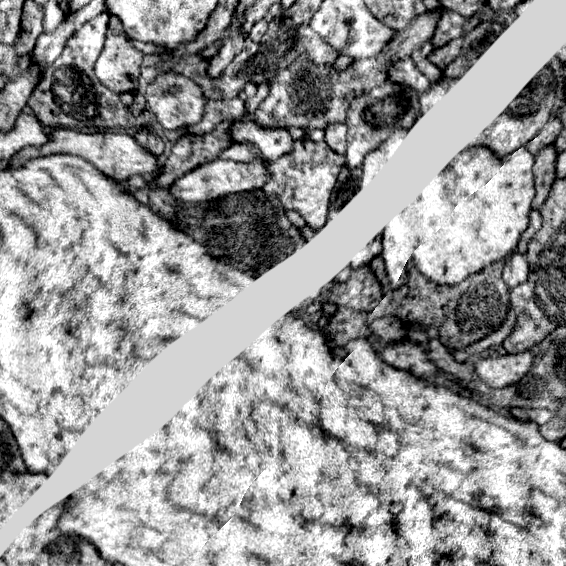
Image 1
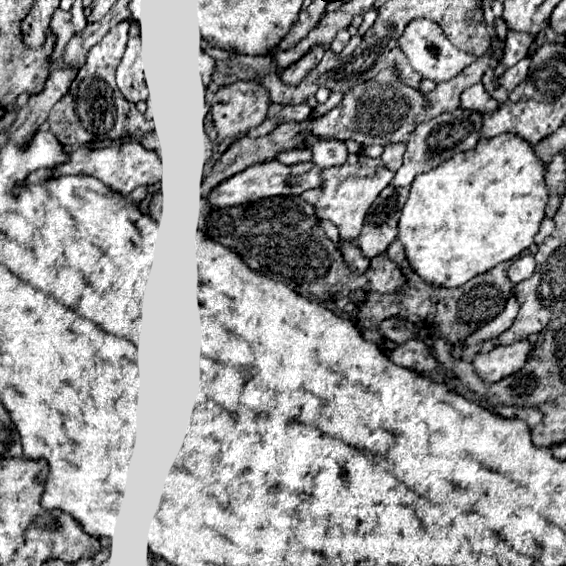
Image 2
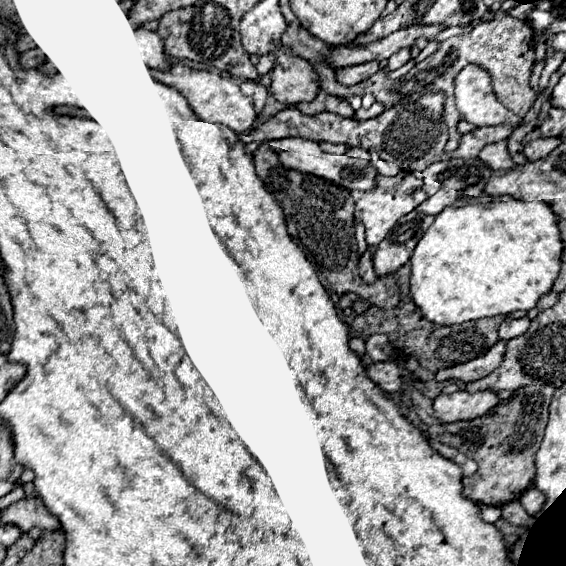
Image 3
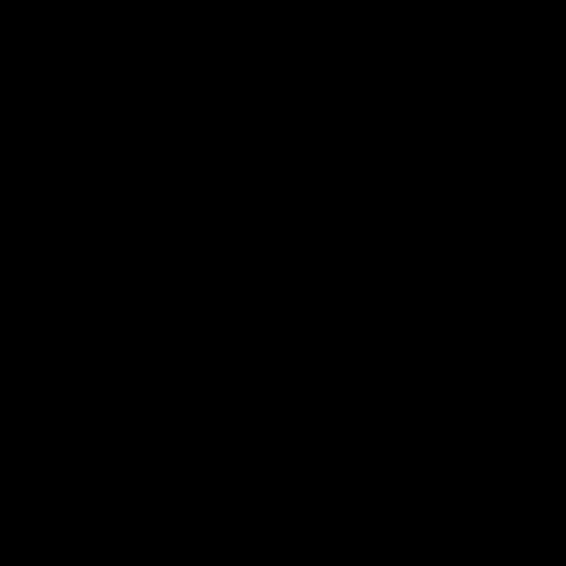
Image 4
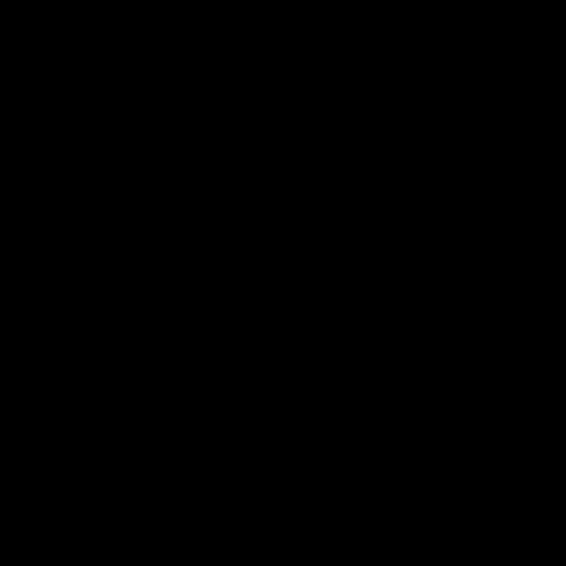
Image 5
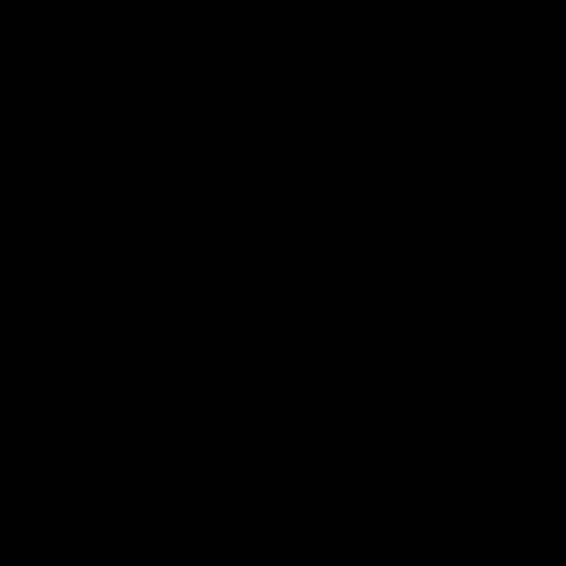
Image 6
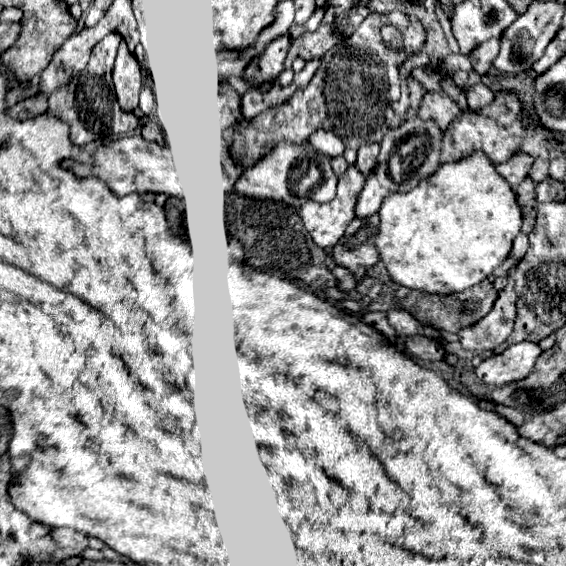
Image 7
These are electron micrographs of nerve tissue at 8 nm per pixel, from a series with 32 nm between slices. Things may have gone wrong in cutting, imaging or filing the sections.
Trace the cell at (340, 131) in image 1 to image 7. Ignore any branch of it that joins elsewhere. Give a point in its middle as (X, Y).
(366, 159)

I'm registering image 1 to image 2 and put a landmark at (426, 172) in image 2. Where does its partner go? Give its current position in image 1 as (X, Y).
(372, 154)

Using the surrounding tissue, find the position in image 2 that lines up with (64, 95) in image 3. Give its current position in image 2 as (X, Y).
(42, 156)

